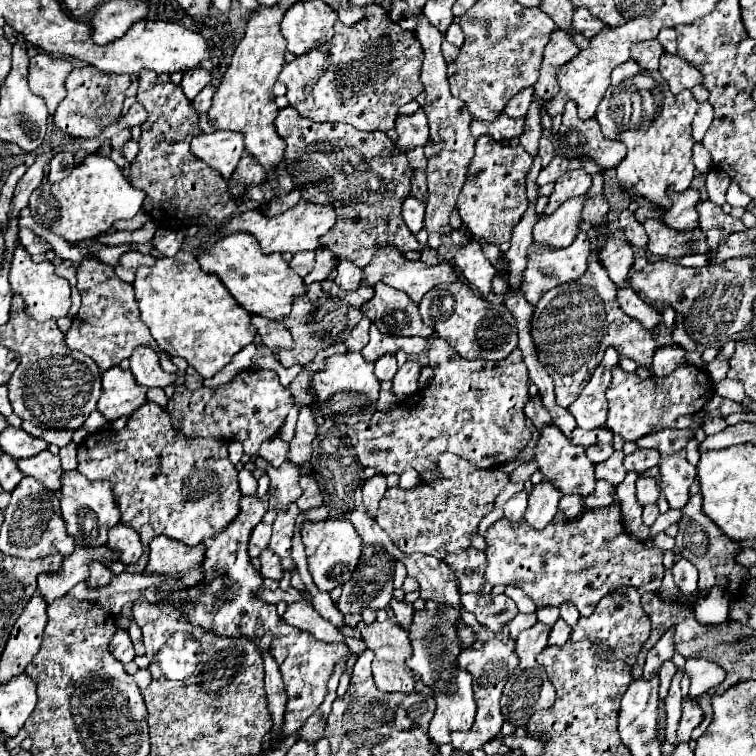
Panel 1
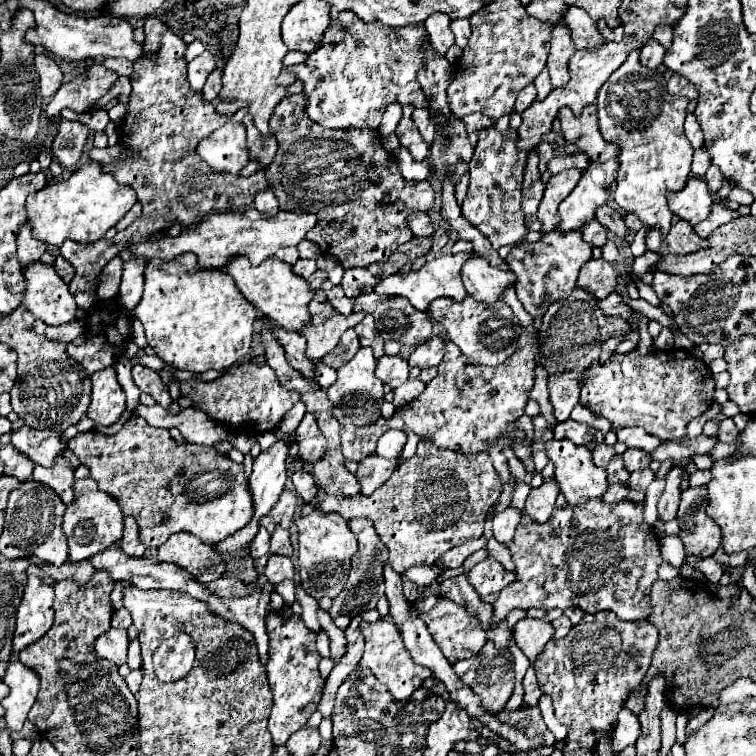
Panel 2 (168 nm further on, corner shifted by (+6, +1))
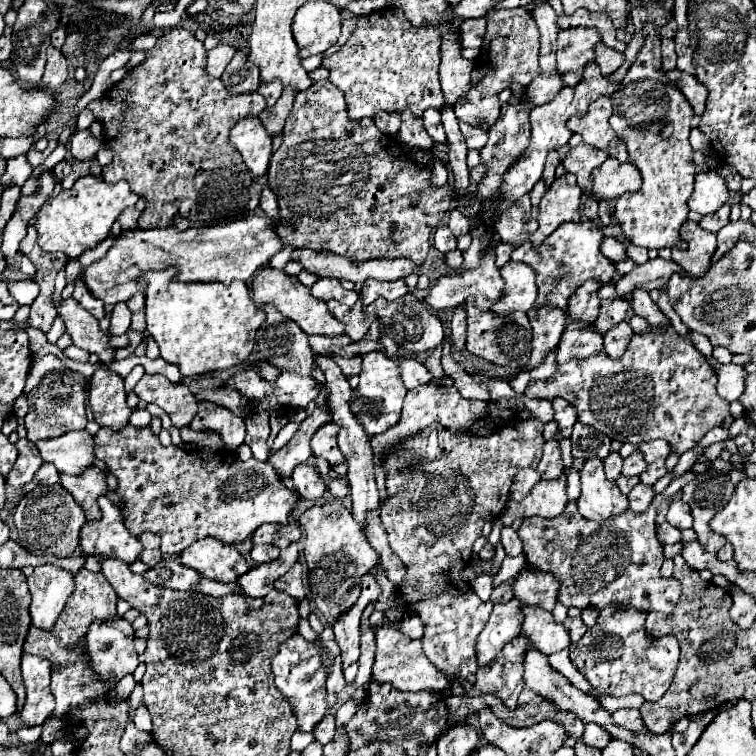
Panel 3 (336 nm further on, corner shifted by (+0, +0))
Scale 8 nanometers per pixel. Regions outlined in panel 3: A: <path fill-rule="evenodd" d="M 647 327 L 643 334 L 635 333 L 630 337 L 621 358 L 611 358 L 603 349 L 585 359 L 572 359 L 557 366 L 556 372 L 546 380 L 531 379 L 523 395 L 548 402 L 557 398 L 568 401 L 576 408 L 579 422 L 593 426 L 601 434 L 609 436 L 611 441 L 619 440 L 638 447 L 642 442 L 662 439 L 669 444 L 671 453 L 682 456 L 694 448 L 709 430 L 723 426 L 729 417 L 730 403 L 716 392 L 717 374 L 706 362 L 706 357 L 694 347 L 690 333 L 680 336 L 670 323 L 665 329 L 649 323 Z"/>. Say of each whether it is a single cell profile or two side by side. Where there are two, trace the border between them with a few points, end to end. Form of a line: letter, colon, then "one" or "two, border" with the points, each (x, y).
A: one

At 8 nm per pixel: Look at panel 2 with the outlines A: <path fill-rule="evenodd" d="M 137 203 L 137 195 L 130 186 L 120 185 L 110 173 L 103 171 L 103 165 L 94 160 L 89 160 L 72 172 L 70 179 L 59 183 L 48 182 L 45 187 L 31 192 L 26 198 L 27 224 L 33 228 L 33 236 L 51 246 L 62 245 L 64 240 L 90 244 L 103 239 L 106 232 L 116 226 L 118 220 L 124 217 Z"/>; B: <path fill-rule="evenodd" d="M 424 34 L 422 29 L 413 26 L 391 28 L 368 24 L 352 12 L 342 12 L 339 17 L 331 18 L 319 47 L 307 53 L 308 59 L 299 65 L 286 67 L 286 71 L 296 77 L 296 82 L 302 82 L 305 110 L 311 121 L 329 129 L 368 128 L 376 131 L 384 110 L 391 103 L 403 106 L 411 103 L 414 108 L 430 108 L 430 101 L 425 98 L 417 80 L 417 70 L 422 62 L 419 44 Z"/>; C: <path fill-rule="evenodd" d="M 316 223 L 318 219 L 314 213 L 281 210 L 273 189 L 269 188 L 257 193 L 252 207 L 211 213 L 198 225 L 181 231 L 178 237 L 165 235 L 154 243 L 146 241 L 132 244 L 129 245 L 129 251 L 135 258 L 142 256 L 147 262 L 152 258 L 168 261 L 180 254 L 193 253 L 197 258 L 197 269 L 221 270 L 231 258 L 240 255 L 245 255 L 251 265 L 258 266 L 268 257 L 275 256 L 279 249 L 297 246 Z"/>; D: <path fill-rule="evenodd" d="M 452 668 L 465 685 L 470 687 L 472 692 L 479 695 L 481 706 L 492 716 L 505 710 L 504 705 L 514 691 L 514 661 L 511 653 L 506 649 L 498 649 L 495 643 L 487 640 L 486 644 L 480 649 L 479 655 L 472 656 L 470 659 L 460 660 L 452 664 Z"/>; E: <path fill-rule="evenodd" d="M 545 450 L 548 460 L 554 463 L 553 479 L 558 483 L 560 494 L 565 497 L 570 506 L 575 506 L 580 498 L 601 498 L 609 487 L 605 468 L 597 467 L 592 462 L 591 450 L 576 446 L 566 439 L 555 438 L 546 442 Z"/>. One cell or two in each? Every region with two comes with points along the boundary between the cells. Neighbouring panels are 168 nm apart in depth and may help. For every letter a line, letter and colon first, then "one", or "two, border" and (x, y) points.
A: one
B: one
C: two, border (252, 207), (265, 215), (272, 215), (281, 210)
D: one
E: one

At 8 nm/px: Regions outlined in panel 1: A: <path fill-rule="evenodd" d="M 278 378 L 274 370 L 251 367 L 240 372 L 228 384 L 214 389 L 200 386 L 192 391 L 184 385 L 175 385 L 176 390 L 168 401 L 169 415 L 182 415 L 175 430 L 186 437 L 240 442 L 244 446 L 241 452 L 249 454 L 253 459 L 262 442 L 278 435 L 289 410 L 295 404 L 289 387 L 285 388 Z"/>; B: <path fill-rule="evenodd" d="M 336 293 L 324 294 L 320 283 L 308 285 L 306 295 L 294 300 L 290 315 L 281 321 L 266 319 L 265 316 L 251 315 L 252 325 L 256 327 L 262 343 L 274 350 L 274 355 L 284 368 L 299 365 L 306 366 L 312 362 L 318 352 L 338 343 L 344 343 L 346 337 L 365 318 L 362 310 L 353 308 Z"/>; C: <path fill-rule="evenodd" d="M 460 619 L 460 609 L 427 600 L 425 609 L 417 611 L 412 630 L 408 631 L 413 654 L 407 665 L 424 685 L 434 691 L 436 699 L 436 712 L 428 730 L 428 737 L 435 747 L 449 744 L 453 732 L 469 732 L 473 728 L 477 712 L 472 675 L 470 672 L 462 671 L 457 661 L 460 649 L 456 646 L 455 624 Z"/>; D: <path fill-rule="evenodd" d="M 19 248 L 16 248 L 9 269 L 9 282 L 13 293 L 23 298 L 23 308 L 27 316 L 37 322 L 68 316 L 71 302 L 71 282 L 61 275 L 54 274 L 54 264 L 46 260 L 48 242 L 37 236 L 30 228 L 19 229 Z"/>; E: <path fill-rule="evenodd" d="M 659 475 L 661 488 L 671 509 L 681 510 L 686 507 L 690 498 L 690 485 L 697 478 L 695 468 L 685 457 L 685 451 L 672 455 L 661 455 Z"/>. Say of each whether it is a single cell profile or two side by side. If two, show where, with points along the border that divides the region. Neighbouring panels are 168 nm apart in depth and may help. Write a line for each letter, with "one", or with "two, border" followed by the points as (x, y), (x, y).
A: one
B: two, border (280, 321), (291, 335), (294, 346), (290, 350), (274, 351)
C: one
D: two, border (20, 245), (34, 261), (45, 260)
E: one

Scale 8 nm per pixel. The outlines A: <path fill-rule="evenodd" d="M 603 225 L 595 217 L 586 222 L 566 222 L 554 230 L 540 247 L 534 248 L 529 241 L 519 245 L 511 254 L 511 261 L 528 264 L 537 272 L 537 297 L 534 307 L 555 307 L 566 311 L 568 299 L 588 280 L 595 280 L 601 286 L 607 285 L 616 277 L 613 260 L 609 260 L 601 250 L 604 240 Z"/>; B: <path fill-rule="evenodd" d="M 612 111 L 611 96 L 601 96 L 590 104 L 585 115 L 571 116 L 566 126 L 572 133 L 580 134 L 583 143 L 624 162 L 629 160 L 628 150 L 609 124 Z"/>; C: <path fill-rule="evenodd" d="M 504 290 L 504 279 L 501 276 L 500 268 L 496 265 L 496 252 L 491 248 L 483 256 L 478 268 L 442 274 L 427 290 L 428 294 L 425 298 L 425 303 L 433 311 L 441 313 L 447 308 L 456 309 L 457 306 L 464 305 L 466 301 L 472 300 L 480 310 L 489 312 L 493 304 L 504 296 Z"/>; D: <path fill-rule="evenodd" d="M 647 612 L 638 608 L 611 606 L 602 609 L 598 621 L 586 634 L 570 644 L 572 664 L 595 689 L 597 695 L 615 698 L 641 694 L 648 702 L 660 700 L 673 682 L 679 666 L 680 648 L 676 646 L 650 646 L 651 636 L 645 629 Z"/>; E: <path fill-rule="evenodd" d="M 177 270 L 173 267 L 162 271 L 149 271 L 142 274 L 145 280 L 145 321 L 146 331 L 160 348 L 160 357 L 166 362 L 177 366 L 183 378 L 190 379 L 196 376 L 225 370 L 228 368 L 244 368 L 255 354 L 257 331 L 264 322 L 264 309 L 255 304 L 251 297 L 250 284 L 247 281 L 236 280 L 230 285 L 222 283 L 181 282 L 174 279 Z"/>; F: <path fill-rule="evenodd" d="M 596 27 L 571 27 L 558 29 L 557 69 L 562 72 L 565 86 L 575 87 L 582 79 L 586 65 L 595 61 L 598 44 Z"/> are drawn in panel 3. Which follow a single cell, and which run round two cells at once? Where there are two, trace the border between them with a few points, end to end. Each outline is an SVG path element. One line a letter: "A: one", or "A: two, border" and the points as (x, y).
A: one
B: one
C: one
D: one
E: one
F: one

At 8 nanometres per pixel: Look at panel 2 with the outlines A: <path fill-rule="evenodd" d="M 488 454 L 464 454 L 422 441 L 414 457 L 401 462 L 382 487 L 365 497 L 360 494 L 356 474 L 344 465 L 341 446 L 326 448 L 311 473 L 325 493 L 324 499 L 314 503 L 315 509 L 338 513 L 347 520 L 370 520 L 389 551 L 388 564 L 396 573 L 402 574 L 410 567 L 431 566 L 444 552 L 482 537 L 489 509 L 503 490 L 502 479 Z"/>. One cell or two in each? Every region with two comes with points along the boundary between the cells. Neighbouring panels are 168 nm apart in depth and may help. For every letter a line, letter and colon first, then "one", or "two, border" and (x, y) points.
A: two, border (325, 494), (347, 496), (359, 494)

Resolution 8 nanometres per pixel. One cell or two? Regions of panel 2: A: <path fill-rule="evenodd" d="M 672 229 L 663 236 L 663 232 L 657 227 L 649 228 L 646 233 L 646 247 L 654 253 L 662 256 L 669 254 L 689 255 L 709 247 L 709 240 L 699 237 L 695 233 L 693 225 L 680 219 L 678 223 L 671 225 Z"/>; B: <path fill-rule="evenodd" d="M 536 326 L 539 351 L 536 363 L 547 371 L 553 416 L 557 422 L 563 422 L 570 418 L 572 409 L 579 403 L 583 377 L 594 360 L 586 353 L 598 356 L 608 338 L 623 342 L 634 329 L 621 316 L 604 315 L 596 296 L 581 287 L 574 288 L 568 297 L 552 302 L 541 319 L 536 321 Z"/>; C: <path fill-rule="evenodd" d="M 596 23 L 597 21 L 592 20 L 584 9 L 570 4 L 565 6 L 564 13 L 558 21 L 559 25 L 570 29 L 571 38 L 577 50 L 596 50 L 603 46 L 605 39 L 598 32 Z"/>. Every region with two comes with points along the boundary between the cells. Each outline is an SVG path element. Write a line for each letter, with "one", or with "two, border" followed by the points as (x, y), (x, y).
A: one
B: one
C: one

